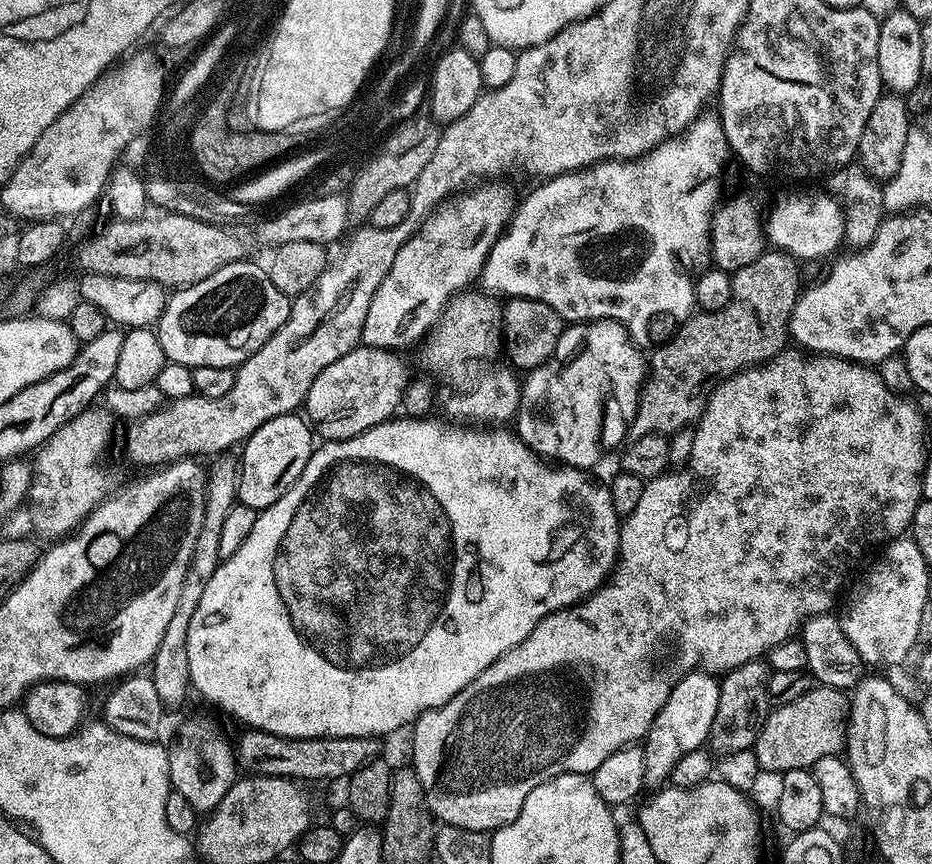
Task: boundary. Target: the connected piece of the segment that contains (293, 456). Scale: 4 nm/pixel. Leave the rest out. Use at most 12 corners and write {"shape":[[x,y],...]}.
{"shape":[[270,418],[242,445],[239,503],[269,508],[306,470],[314,432]]}

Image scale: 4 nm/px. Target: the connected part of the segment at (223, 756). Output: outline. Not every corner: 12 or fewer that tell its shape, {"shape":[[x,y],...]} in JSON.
{"shape":[[196,716],[168,748],[170,778],[198,814],[238,779],[234,744]]}

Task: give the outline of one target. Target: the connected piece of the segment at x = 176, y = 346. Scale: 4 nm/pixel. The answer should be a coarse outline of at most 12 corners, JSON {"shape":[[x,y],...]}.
{"shape":[[246,260],[173,291],[171,363],[236,368],[284,325],[290,297]]}

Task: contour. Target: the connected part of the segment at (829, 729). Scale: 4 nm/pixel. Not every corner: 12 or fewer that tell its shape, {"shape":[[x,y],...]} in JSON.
{"shape":[[814,686],[773,707],[754,751],[765,773],[843,753],[850,700]]}

